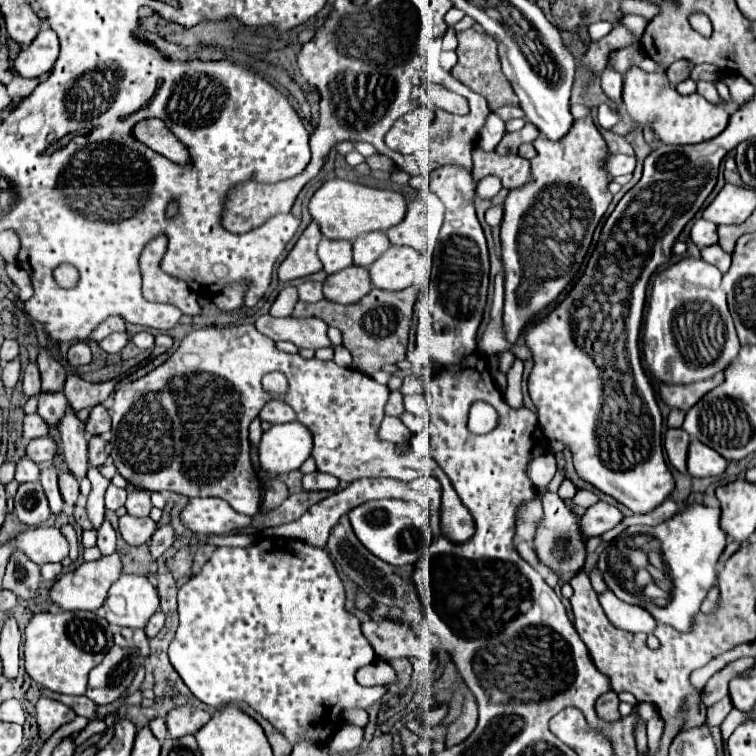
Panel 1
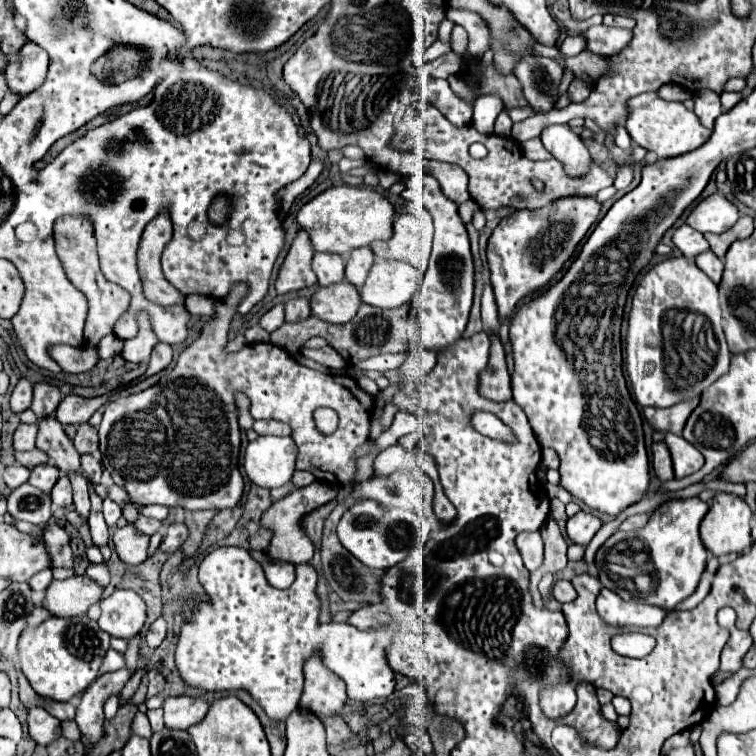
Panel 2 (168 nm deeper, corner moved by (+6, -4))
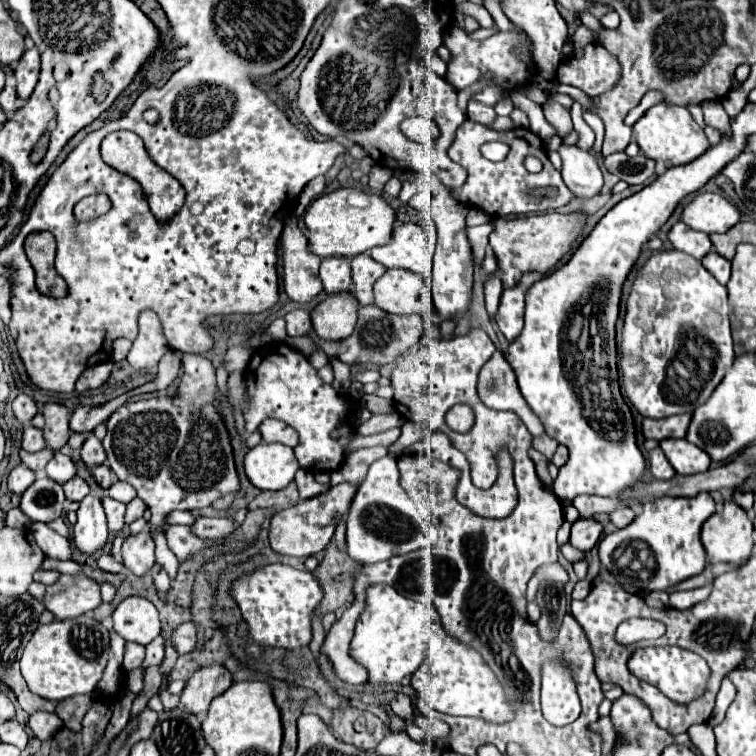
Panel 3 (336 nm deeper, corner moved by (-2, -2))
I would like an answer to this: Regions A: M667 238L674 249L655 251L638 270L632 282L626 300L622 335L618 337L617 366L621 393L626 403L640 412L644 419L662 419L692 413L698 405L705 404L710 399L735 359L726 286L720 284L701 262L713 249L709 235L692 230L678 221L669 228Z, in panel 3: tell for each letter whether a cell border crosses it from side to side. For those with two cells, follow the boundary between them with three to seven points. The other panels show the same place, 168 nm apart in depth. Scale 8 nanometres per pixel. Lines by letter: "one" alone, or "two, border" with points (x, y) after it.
A: two, border (674, 249), (688, 253), (700, 261)

